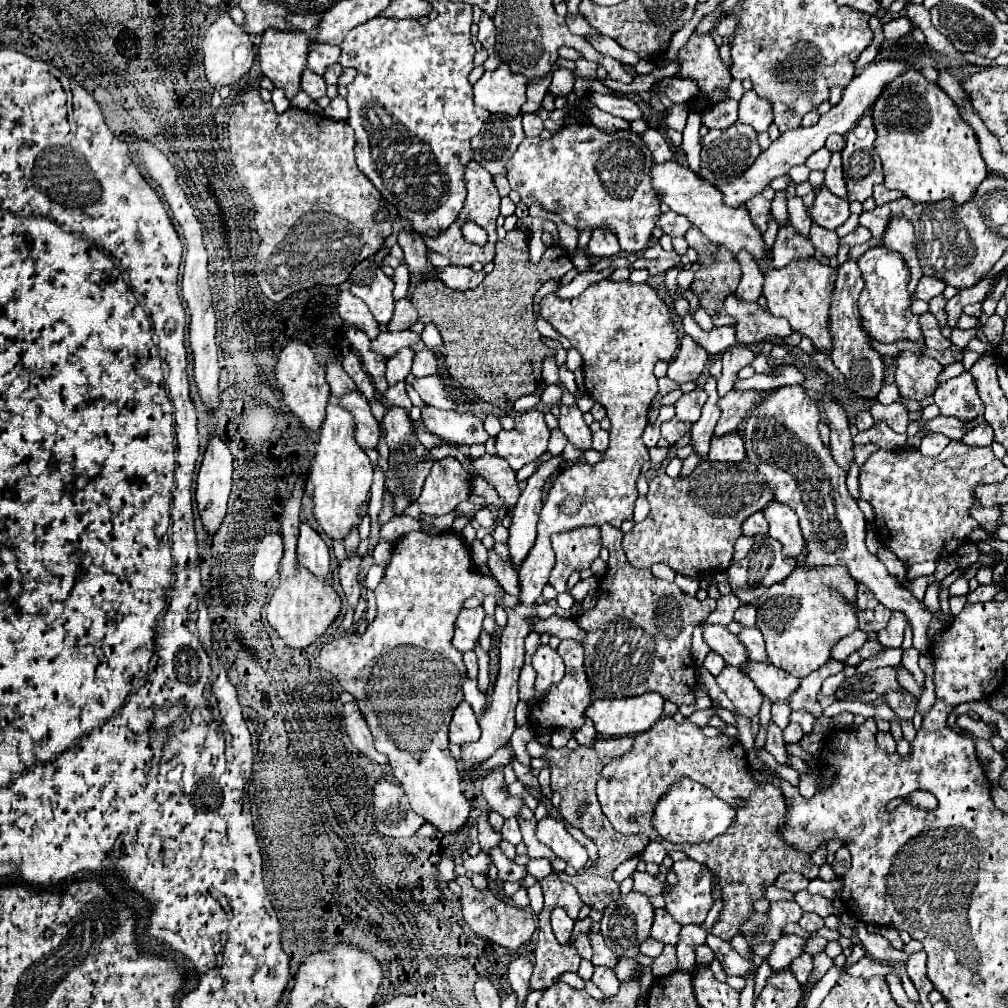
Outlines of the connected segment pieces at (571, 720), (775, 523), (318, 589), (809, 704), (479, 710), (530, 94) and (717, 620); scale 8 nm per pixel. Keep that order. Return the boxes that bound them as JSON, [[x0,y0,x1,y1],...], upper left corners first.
[[530,639,592,733],[762,501,804,557],[266,477,342,649],[790,661,844,717],[464,679,486,715],[521,73,552,114],[701,593,740,627]]

